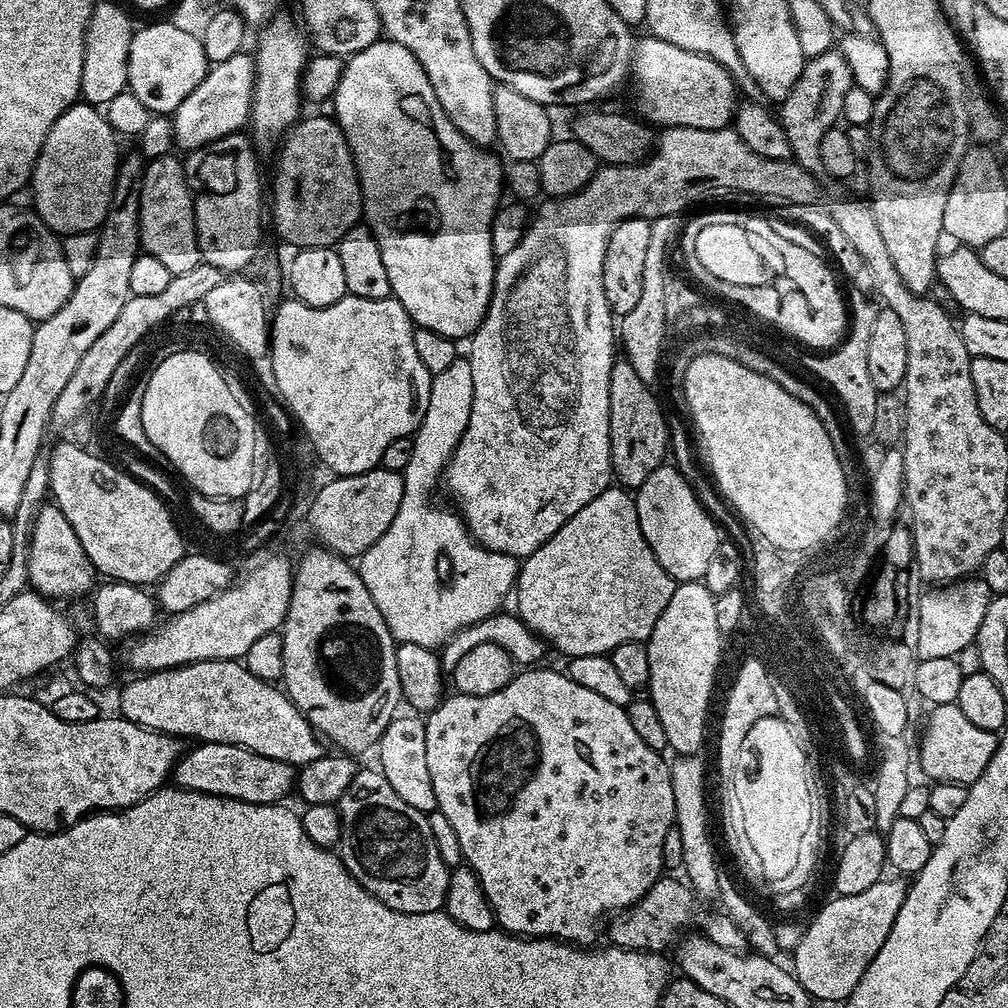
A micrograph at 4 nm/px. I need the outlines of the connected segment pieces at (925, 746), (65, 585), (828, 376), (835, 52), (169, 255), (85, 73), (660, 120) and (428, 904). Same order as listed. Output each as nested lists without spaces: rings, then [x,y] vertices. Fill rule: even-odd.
[[[956,703],[938,704],[929,712],[932,713],[928,716],[924,737],[920,740],[920,756],[918,752],[918,764],[920,760],[921,770],[929,776],[929,781],[932,782],[954,782],[955,784],[971,786],[980,777],[982,770],[986,770],[986,766],[990,766],[990,758],[994,758],[997,733],[982,730],[982,726],[974,726],[974,722],[970,722],[966,718],[966,714],[962,714],[962,710]]]
[[[45,502],[32,520],[32,534],[28,538],[28,583],[41,596],[52,602],[87,597],[97,583],[98,573],[90,562],[74,526],[66,522],[66,514],[55,503]]]
[[[855,290],[849,293],[846,300],[850,305],[850,331],[841,343],[823,354],[816,350],[809,351],[804,364],[818,379],[825,380],[836,391],[836,396],[844,407],[842,416],[847,427],[849,429],[852,427],[858,435],[867,437],[874,426],[878,393],[874,382],[870,382],[870,362],[866,362],[866,350],[870,350],[870,329],[874,326],[878,308],[877,305],[872,305],[874,300],[871,295]]]
[[[831,48],[805,61],[798,82],[784,101],[781,101],[782,112],[779,112],[778,119],[788,138],[793,161],[816,176],[826,174],[820,152],[822,138],[843,115],[842,104],[847,91],[853,87],[854,78],[848,62],[839,49]]]
[[[169,154],[147,161],[144,181],[140,184],[140,243],[149,256],[163,262],[173,276],[186,274],[202,263],[196,241],[196,211],[192,208],[192,192],[184,177],[181,157]]]
[[[93,3],[92,23],[86,30],[84,61],[82,62],[82,82],[80,96],[83,103],[103,106],[128,87],[128,59],[130,42],[134,35],[134,23],[116,4]]]
[[[651,34],[645,37],[635,41],[630,65],[631,79],[636,79],[636,108],[641,112],[637,113],[653,125],[669,128],[727,129],[738,105],[731,71],[711,56],[672,46]]]
[[[375,767],[357,771],[338,807],[342,818],[340,861],[367,892],[406,914],[439,912],[444,908],[450,866],[438,854],[425,813],[409,806]]]

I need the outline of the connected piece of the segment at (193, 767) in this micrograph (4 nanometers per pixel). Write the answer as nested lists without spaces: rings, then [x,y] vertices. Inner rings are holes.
[[[200,742],[183,753],[176,761],[172,770],[171,779],[175,787],[184,788],[187,792],[201,792],[211,796],[225,796],[231,800],[241,800],[251,804],[279,804],[287,801],[288,795],[293,795],[296,786],[297,769],[286,762],[278,762],[278,758],[266,758],[249,748],[243,748],[237,744],[214,744]]]

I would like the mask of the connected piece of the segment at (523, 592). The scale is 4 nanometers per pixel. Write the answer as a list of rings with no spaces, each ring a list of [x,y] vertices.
[[[610,486],[602,494],[598,494],[598,498],[594,498],[594,502],[582,506],[582,510],[578,510],[578,514],[574,514],[574,518],[566,521],[547,542],[538,546],[538,550],[534,550],[529,556],[523,557],[516,573],[514,589],[516,608],[514,607],[514,612],[535,636],[539,636],[544,641],[545,645],[552,647],[553,644],[558,651],[565,652],[565,657],[571,658],[582,654],[607,656],[618,646],[622,646],[622,642],[647,641],[649,634],[654,630],[654,626],[662,614],[662,610],[666,610],[666,602],[670,602],[670,594],[674,594],[676,586],[677,582],[659,564],[658,558],[651,552],[646,538],[643,537],[642,527],[639,526],[635,499],[623,487]]]

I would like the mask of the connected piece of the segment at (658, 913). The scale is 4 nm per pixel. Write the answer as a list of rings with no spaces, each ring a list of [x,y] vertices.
[[[661,875],[660,879],[654,882],[654,886],[646,890],[646,894],[639,902],[631,908],[623,908],[607,921],[606,936],[608,932],[609,938],[612,939],[609,941],[615,947],[664,954],[667,953],[668,947],[669,951],[677,943],[678,937],[685,931],[683,928],[688,923],[690,925],[693,923],[692,896],[694,897],[694,892],[683,879],[675,880],[672,876],[675,875]]]

